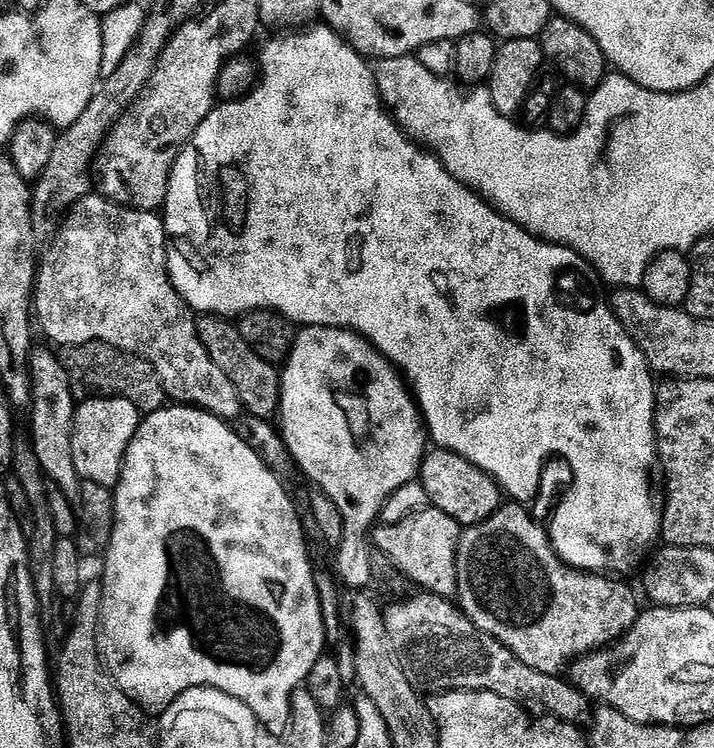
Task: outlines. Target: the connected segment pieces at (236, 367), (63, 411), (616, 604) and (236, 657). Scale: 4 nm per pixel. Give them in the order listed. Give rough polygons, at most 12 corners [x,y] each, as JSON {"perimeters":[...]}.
{"perimeters":[[[201,315],[198,338],[234,382],[243,411],[271,421],[281,369],[231,319]],[[32,349],[32,437],[51,487],[80,495],[65,361]],[[516,502],[460,532],[455,599],[542,674],[615,644],[631,586]],[[147,413],[98,625],[133,698],[285,726],[325,655],[304,524],[229,421]]]}

